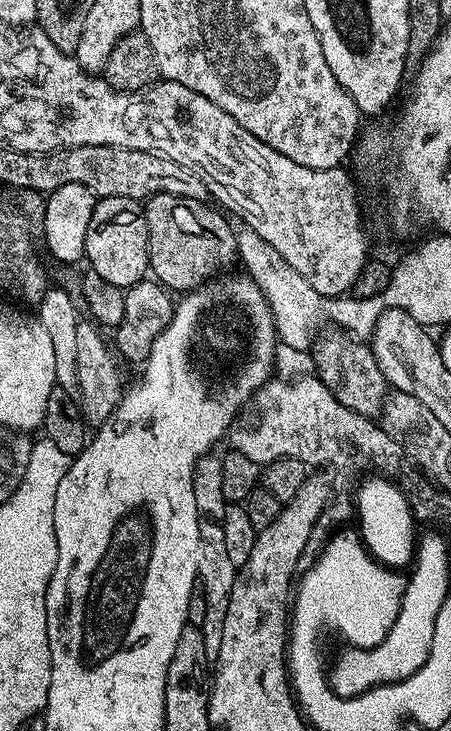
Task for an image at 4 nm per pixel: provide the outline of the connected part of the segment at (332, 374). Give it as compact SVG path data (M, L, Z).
M343 330L328 331L325 331L314 345L315 375L328 387L330 394L334 394L338 402L342 402L342 406L358 413L359 416L379 417L384 406L384 398L390 391L390 385L384 379L382 370L378 370L378 362L371 347L363 339Z

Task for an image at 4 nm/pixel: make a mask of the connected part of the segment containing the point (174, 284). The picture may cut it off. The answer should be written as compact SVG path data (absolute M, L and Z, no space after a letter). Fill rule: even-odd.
M158 194L148 197L143 210L148 231L148 267L151 275L173 293L183 294L198 287L237 259L233 225L228 225L229 217L219 207L194 198Z

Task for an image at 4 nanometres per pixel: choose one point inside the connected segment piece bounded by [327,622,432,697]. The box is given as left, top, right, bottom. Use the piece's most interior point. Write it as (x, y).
(357, 670)

